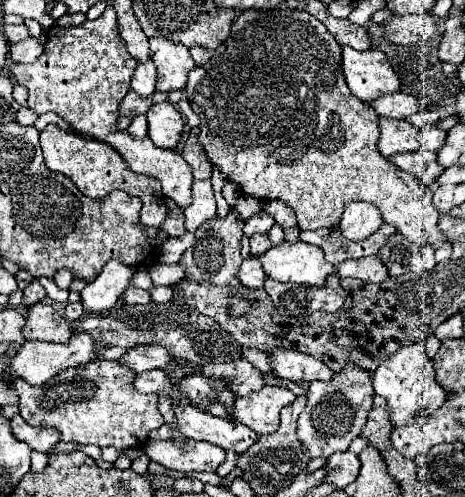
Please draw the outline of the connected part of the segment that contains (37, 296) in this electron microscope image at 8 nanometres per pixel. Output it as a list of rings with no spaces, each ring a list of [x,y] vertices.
[[[32,280],[32,282],[26,286],[26,290],[24,290],[24,300],[22,300],[22,304],[24,304],[26,308],[30,308],[32,304],[42,302],[44,298],[46,298],[46,290],[40,286],[38,280]]]

